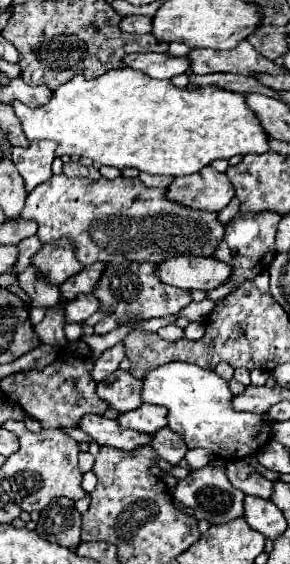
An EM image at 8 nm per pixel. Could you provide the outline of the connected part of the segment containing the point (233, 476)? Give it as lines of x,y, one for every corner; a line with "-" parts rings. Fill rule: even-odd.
230,461
228,463
228,479
236,489
240,489
246,495
270,499
274,481
268,481
260,473
256,473
254,467
250,467
246,461

